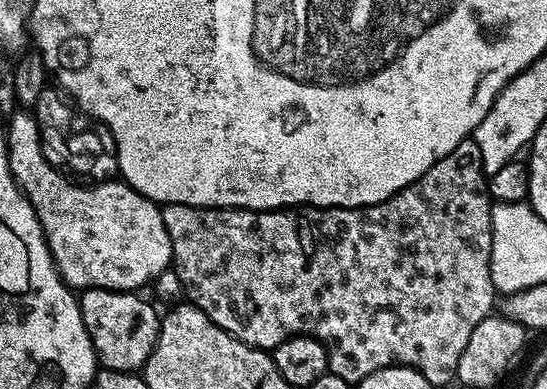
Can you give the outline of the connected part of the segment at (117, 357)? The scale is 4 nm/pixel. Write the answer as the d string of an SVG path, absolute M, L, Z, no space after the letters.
M84 289L78 294L85 331L89 331L98 364L104 369L135 373L142 370L153 351L161 317L145 298L139 296L143 295L117 289Z

